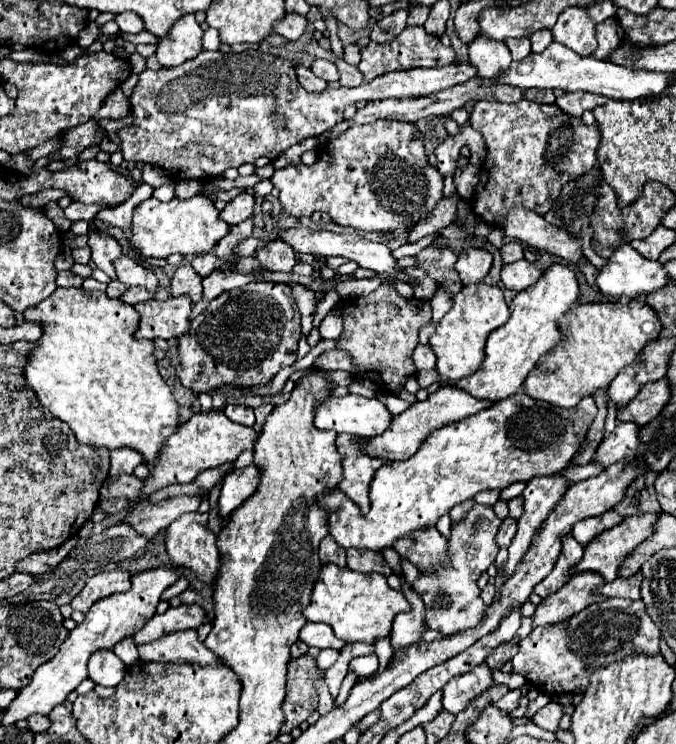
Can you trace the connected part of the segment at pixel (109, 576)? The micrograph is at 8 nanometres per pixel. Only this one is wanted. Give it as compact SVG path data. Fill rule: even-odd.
M118 568L110 572L98 572L86 582L84 590L78 596L74 596L70 606L86 614L96 600L106 598L116 592L126 592L128 588L130 588L130 574L126 570Z

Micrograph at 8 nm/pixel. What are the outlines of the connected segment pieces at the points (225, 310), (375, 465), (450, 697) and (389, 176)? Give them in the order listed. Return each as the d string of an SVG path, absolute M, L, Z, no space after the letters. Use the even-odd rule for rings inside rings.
M250 282L244 288L228 290L214 298L208 308L196 316L190 324L190 332L178 338L178 356L180 364L176 366L176 374L182 386L192 392L208 392L220 386L238 386L238 388L254 388L266 386L278 374L280 368L292 366L296 362L296 350L300 340L300 312L292 296L292 288L288 284L276 282Z
M338 436L336 438L336 448L342 458L342 470L344 470L344 480L338 484L338 488L358 504L360 514L366 514L370 510L370 482L374 478L374 472L382 466L388 464L384 458L372 458L366 456L360 448L358 442L364 442L358 436Z
M486 662L478 664L474 670L452 678L446 688L442 688L444 696L442 696L442 706L444 710L448 710L450 714L458 714L462 712L472 698L480 696L484 690L488 690L492 686L492 672L486 666Z
M376 120L364 126L350 126L342 136L318 148L318 160L312 166L288 164L274 172L272 184L280 190L280 204L288 214L302 218L312 216L314 212L326 212L334 224L364 232L392 232L396 228L406 228L432 212L442 198L442 176L428 164L422 132L414 122L404 120Z

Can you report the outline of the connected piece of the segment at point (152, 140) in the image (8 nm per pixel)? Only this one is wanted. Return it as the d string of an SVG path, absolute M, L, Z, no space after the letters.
M220 50L200 52L194 60L188 60L178 68L162 68L158 72L144 70L140 74L140 80L132 92L134 118L128 126L118 130L118 136L122 140L122 156L126 162L154 164L158 168L164 168L174 180L178 180L178 174L182 180L206 180L212 176L218 178L226 168L238 168L244 162L252 164L260 156L268 156L270 160L274 160L292 144L308 136L320 136L326 130L332 130L338 122L342 122L342 112L350 104L386 100L386 98L402 100L402 98L430 96L444 88L464 84L474 76L476 76L474 66L470 62L462 62L442 68L388 72L356 88L328 86L320 94L310 94L298 84L292 64L280 56L264 54L260 50L242 50L230 54L222 54Z

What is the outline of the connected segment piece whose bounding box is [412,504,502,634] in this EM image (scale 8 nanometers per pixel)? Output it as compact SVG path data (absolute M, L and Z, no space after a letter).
M476 504L464 520L454 522L450 526L450 540L448 540L448 554L442 564L442 570L438 572L420 572L418 580L412 584L412 588L420 594L426 606L424 624L432 630L438 630L442 634L454 634L462 632L466 628L474 628L486 610L486 604L480 598L478 578L482 572L488 570L490 564L494 564L496 554L500 546L496 544L496 534L502 520L494 514L492 506Z

